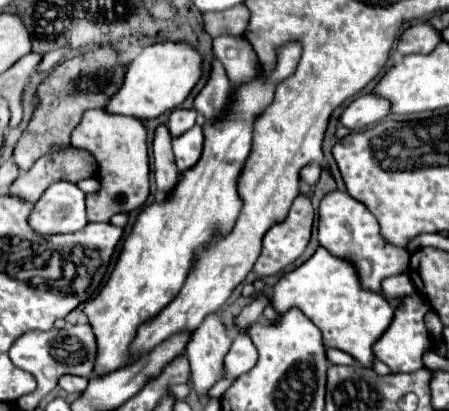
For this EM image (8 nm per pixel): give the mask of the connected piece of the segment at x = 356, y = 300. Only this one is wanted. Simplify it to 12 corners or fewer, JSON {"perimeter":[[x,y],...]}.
{"perimeter":[[325,248],[273,288],[325,348],[373,366],[395,308]]}

